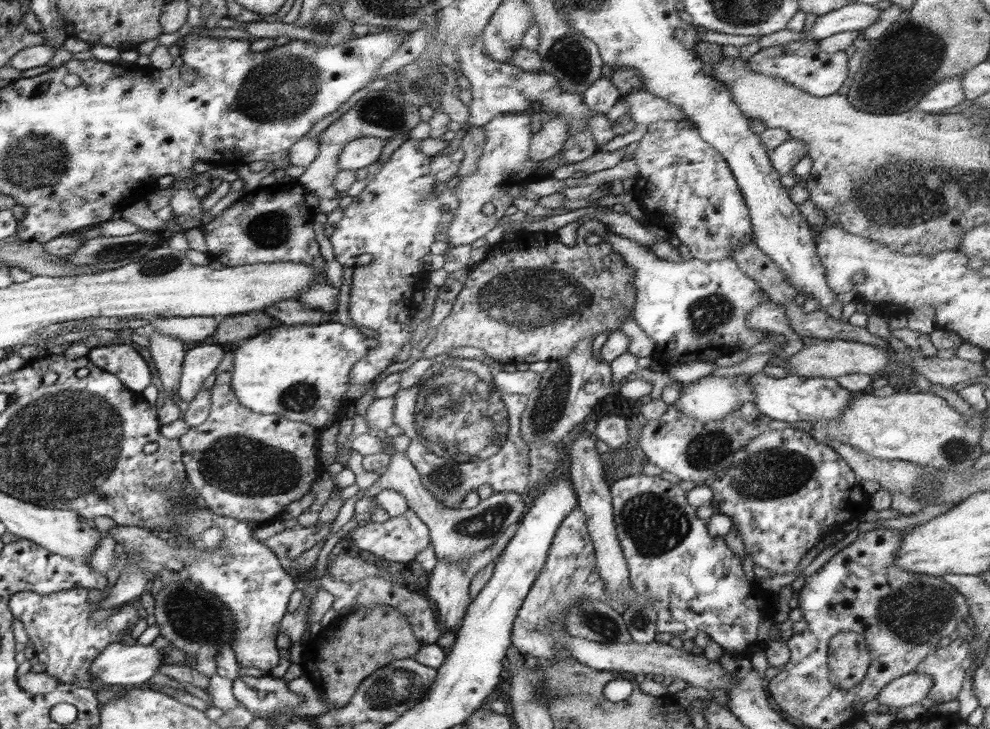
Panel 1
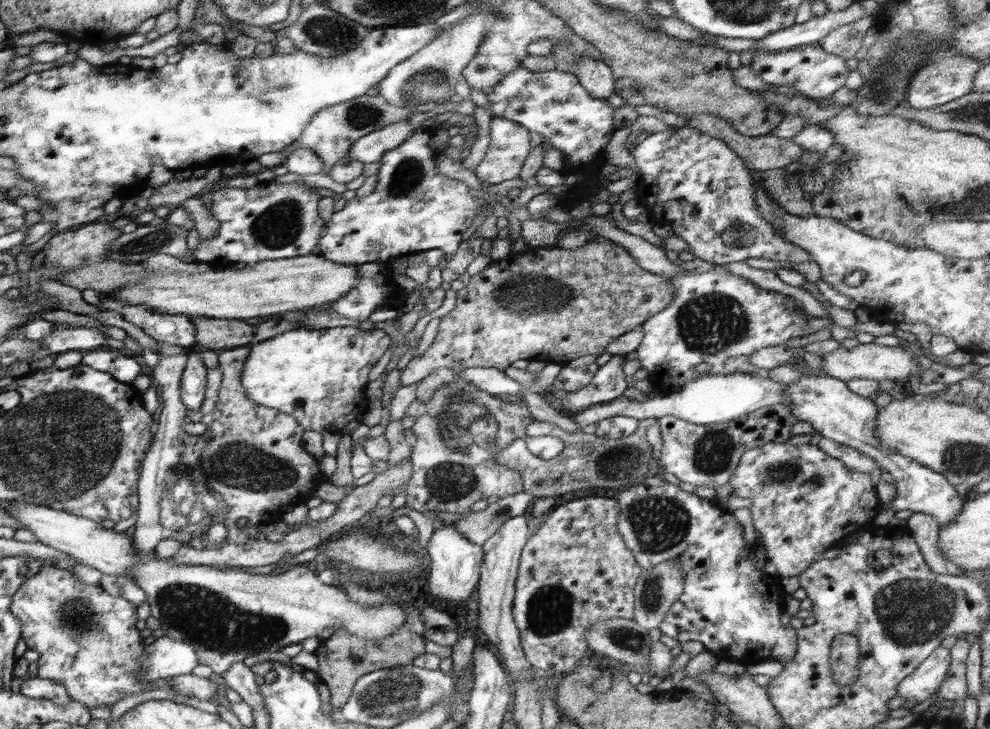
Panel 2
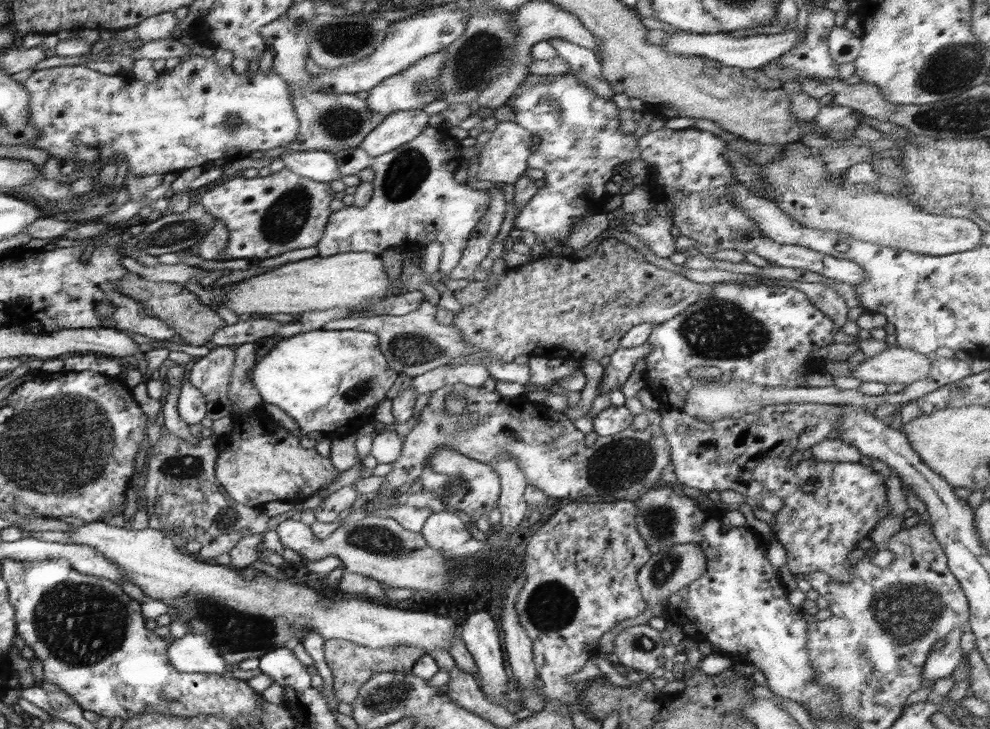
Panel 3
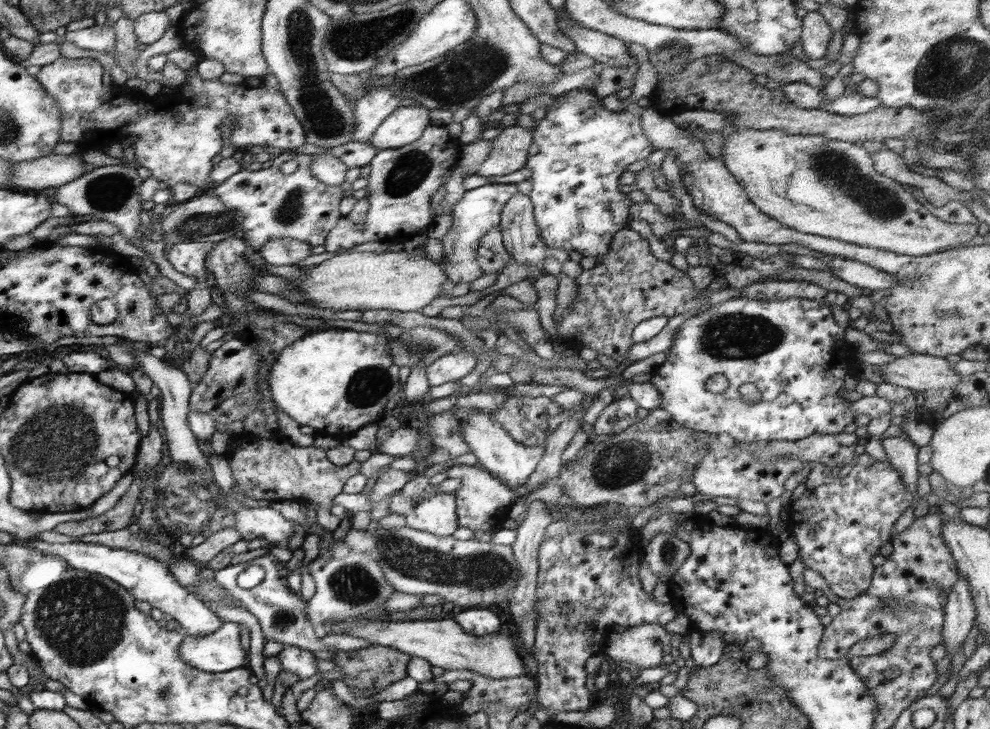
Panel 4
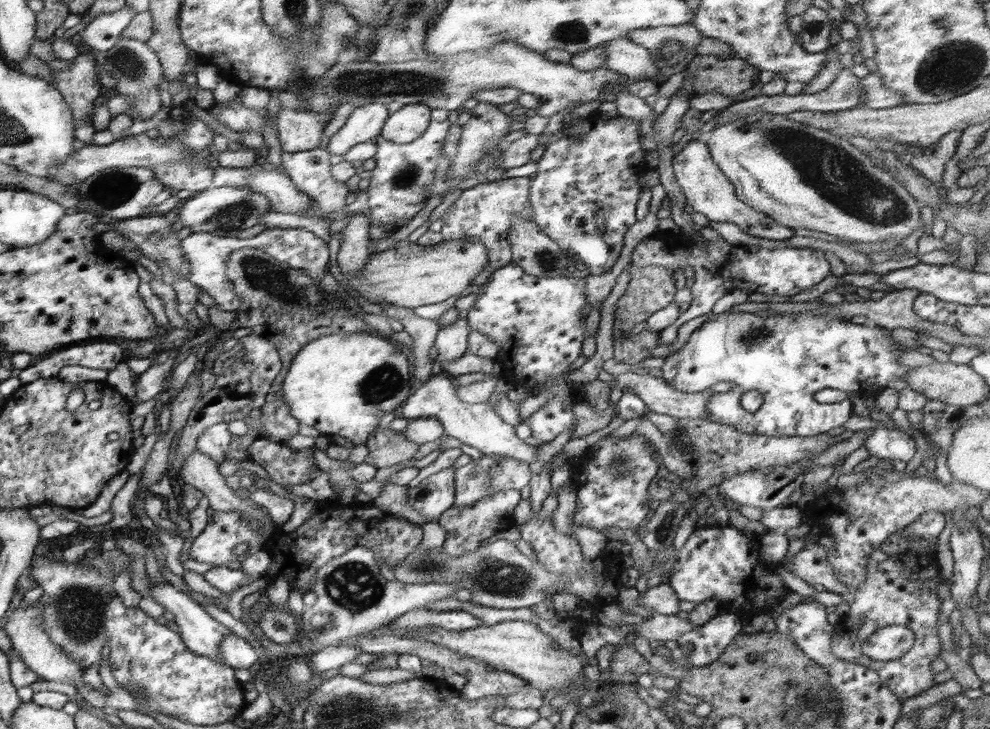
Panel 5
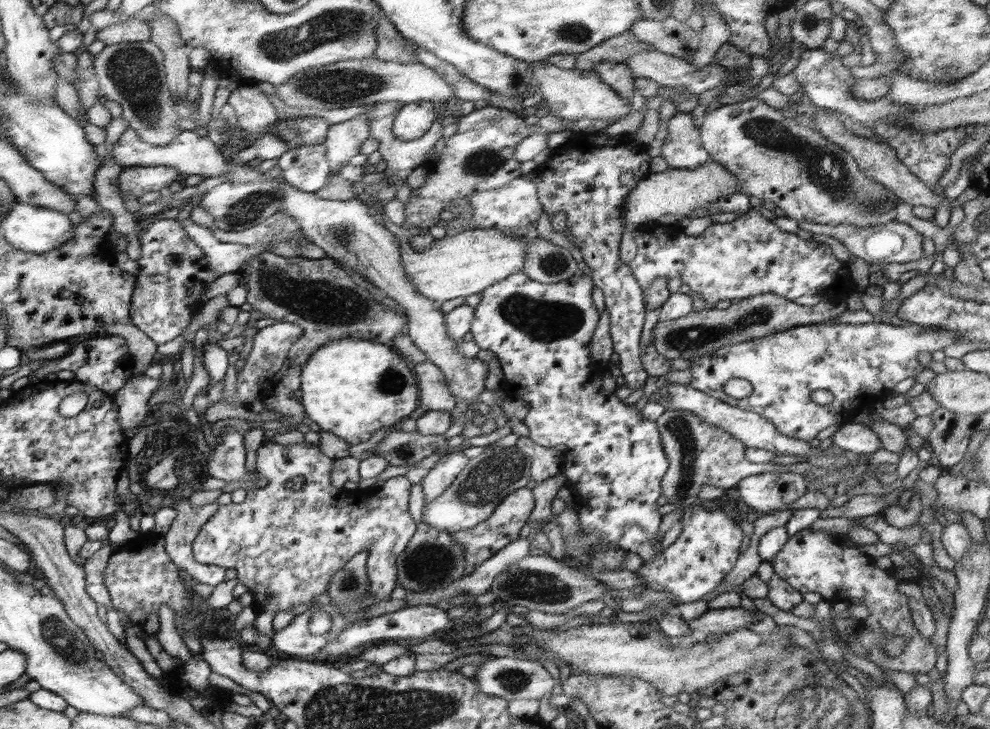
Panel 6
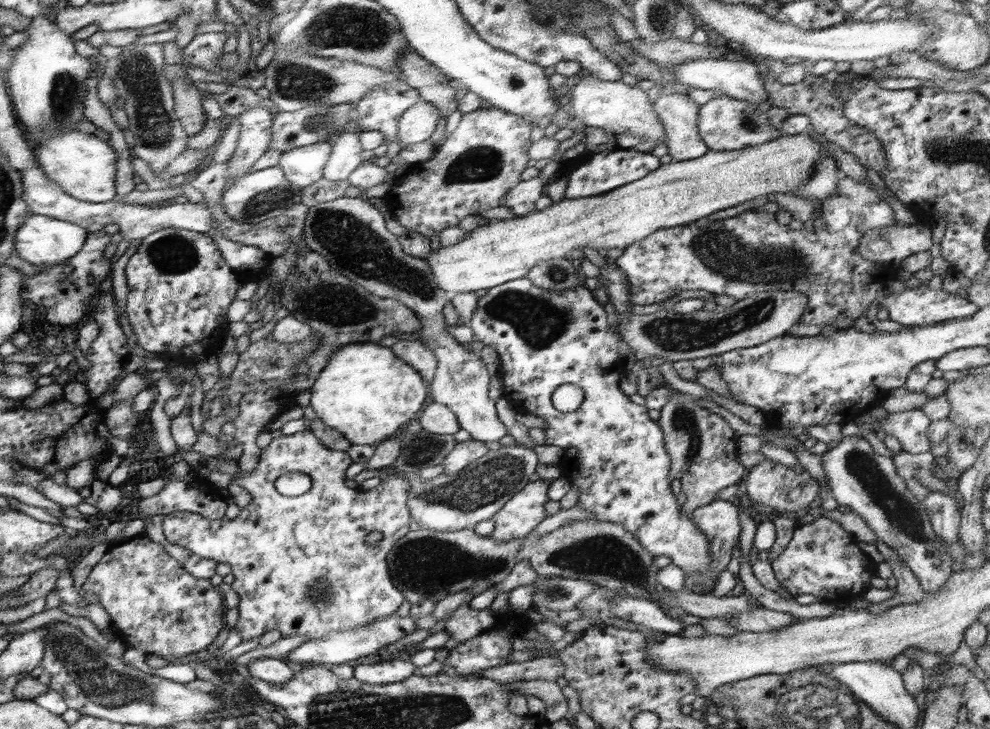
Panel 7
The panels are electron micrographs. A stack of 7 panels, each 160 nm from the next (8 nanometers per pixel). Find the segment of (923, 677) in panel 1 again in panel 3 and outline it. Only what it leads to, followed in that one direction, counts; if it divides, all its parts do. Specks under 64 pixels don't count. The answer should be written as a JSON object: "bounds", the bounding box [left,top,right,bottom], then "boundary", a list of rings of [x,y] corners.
{"bounds":[923,627,965,680],"boundary":[[[962,627],[953,628],[945,637],[946,643],[940,650],[932,652],[924,663],[923,675],[926,680],[946,678],[953,674],[954,669],[965,656],[960,646],[960,638],[965,630]]]}

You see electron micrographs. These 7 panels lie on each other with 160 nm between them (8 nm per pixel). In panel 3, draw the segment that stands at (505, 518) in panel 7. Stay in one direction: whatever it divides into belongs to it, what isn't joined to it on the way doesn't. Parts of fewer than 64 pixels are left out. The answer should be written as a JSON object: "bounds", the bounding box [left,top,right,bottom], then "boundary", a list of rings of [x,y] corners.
{"bounds":[418,446,501,521],"boundary":[[[441,446],[428,459],[418,478],[422,484],[422,491],[430,491],[440,496],[441,502],[446,507],[464,514],[476,521],[481,514],[488,515],[496,508],[501,491],[498,473],[488,464],[462,456],[453,446]]]}

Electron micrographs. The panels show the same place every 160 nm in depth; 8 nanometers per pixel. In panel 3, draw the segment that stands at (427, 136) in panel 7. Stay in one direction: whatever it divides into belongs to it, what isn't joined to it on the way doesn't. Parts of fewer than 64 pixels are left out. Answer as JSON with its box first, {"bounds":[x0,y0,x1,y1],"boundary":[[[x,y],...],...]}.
{"bounds":[360,110,429,158],"boundary":[[[424,110],[393,112],[362,140],[360,148],[372,158],[383,156],[416,139],[429,126],[428,121]]]}

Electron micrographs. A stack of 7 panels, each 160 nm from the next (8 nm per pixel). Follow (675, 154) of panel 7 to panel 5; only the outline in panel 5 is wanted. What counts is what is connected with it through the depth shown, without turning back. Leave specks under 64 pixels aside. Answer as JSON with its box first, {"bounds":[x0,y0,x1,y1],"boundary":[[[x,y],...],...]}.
{"bounds":[673,139,795,241],"boundary":[[[694,139],[690,144],[683,144],[679,151],[673,156],[674,175],[678,186],[683,190],[686,204],[692,206],[695,212],[704,214],[710,221],[735,224],[744,233],[761,239],[784,241],[795,236],[794,230],[777,224],[767,214],[754,210],[737,197],[734,185],[712,161],[704,139]]]}

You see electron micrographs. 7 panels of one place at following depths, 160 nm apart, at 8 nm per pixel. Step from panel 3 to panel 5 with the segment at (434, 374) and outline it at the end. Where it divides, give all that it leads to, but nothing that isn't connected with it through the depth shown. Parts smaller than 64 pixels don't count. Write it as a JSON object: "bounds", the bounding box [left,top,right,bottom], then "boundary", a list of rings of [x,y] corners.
{"bounds":[435,317,470,372],"boundary":[[[457,317],[449,326],[439,329],[435,338],[435,346],[439,355],[435,360],[437,369],[444,372],[442,364],[470,353],[467,350],[469,325],[465,318]]]}

